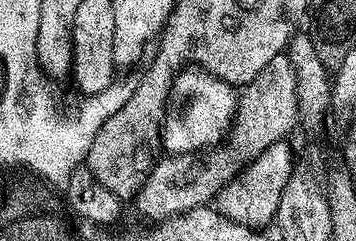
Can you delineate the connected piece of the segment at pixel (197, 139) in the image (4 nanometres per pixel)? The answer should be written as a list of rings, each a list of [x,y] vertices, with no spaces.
[[[200,67],[182,68],[173,78],[171,104],[161,122],[161,149],[169,155],[197,155],[210,147],[220,146],[237,116],[238,96],[238,90],[228,81]]]

